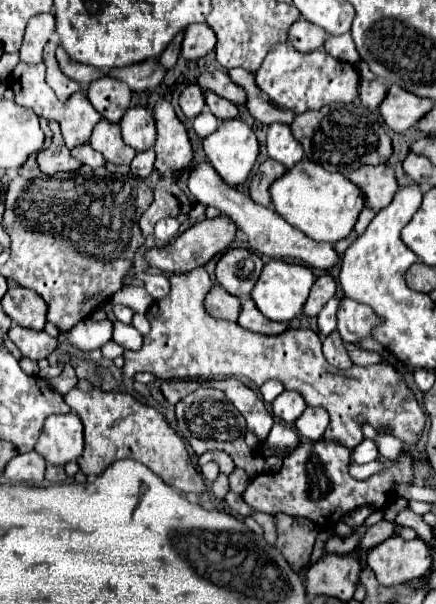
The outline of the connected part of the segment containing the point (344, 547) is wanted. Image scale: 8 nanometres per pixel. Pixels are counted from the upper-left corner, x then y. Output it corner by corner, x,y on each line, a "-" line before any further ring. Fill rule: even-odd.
359,526
349,536
333,536
333,538
329,538
329,542
325,546
325,552
331,552
331,554
351,554
351,552
357,550
359,540
365,536
365,532
367,532
367,526

